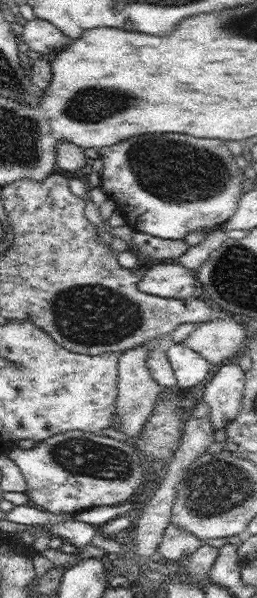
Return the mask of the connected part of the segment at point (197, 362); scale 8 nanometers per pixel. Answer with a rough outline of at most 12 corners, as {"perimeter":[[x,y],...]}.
{"perimeter":[[175,343],[166,353],[179,388],[208,377],[211,363]]}

